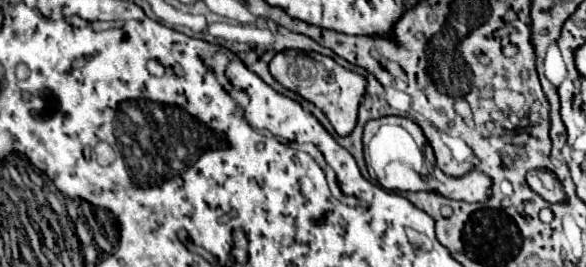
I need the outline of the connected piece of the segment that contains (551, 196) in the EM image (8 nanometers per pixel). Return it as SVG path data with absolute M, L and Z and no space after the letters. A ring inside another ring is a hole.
M545 169L527 171L525 181L531 187L531 191L535 191L539 197L543 197L549 203L559 203L565 199L565 193L561 191L561 183L551 171L545 171Z

